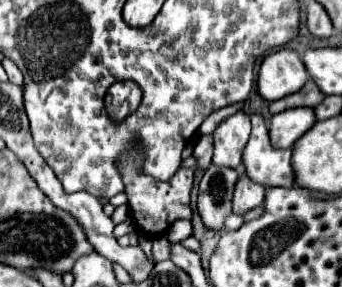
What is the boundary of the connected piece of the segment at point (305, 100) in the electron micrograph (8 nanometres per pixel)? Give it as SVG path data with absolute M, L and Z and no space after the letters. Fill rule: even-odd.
M309 79L301 91L273 101L271 113L275 115L275 113L281 113L281 111L291 109L291 107L317 107L323 99L325 99L325 95L321 93L321 89L317 89L317 85L313 85L313 79Z

